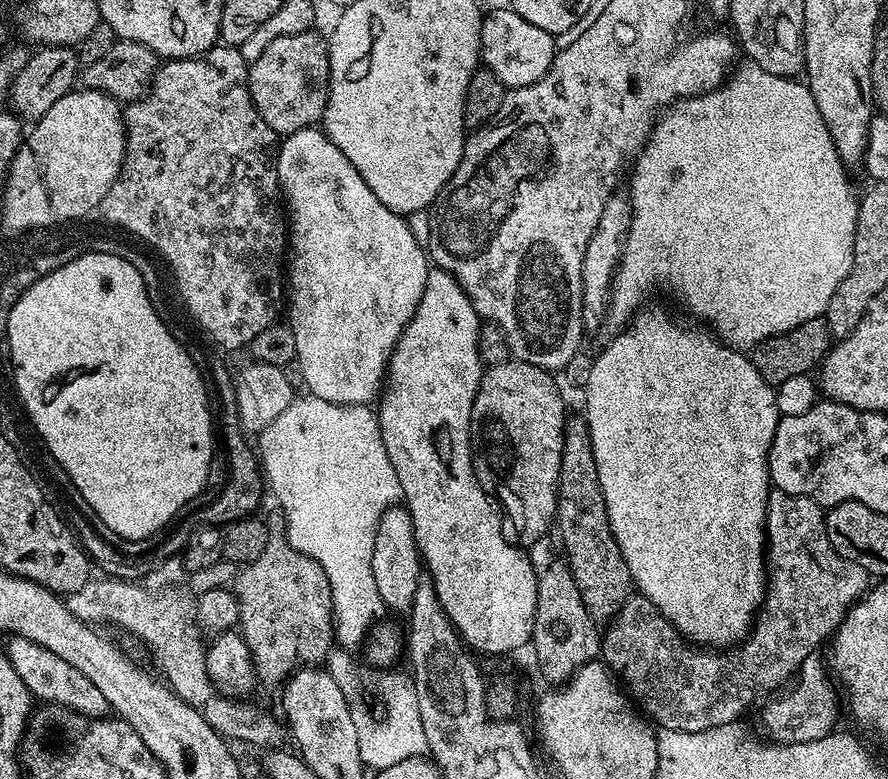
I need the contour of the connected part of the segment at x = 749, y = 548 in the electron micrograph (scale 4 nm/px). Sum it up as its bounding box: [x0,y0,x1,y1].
[583,306,782,650]

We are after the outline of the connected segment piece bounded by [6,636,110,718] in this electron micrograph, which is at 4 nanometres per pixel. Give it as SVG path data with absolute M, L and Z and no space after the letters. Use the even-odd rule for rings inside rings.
M12 636L6 645L6 651L18 678L22 678L24 685L32 693L37 701L44 704L61 704L64 708L69 708L71 712L77 712L83 716L93 718L104 718L109 715L110 709L106 698L102 698L102 693L98 691L98 686L86 678L79 670L74 670L70 662L58 658L58 654L50 654L42 646L30 642L21 636Z

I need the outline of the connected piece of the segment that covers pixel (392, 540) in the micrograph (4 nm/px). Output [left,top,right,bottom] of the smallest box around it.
[373,506,422,614]

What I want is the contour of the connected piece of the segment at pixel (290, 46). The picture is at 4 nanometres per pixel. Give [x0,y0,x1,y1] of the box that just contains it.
[248,30,330,138]

